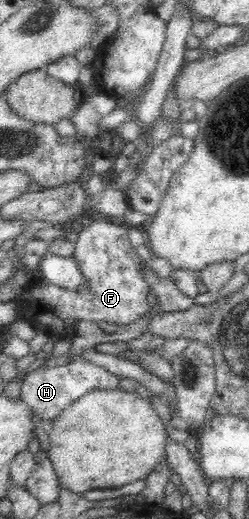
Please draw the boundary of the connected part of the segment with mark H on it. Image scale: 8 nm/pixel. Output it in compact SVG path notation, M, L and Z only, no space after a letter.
M77 357L68 365L60 365L56 367L41 367L36 371L29 372L23 379L21 386L21 399L28 404L28 407L42 421L53 421L59 416L68 405L81 398L82 395L92 391L93 389L111 390L119 387L120 378L110 373L104 367L95 365L94 363Z

